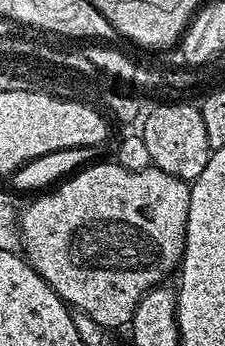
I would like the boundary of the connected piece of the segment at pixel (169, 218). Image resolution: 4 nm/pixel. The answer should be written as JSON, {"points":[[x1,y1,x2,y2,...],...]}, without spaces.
{"points":[[116,160,103,161,94,161,92,164,86,165,84,168,70,174,64,181,54,185,48,192,34,197,34,202,25,211,23,209,20,211,21,245,24,257,29,265,33,267,34,272,39,276,43,276,45,283,74,311,85,314,91,320,95,320,95,324,100,326,106,328,121,326,121,328,125,328,128,327,131,316,143,295,151,288,162,285,166,280,169,280,169,277,172,279,175,271,180,267,181,257,185,255,185,225,189,215,189,192,191,186,190,183,184,182,182,178,176,178,156,168,128,170,119,165]]}

